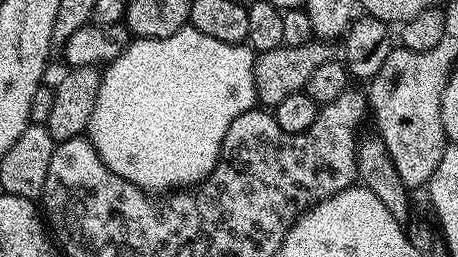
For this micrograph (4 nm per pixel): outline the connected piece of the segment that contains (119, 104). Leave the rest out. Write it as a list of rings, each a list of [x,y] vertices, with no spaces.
[[[189,27],[176,31],[176,35],[168,35],[164,39],[140,37],[131,40],[130,46],[115,61],[109,62],[102,69],[100,95],[96,95],[96,111],[92,111],[88,130],[90,142],[94,144],[94,149],[97,150],[103,163],[113,173],[128,179],[128,183],[145,189],[147,194],[162,195],[167,191],[185,189],[191,185],[197,185],[200,181],[205,181],[206,176],[216,167],[224,143],[224,135],[228,135],[228,127],[232,127],[233,121],[240,115],[244,115],[259,104],[256,95],[256,79],[254,78],[255,56],[256,54],[249,44],[220,43],[220,39],[212,39],[212,35],[204,35],[204,31],[196,31]]]

